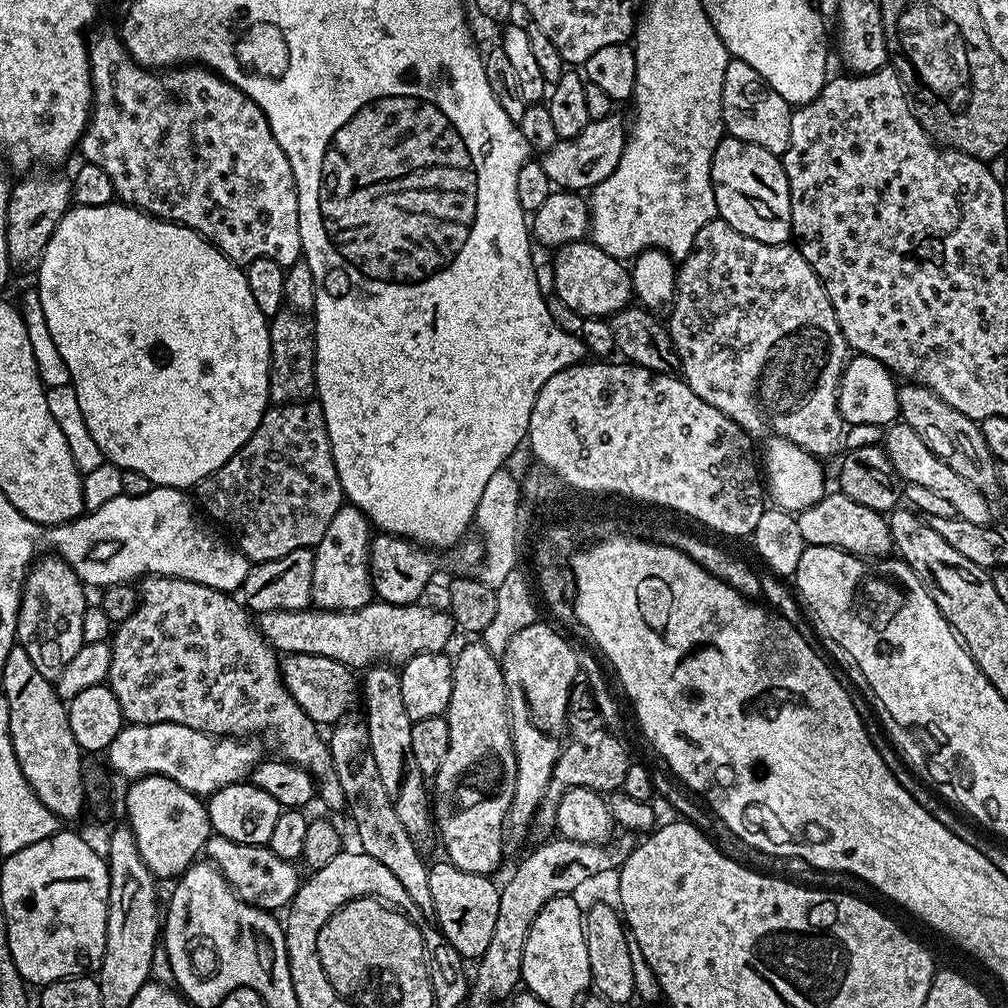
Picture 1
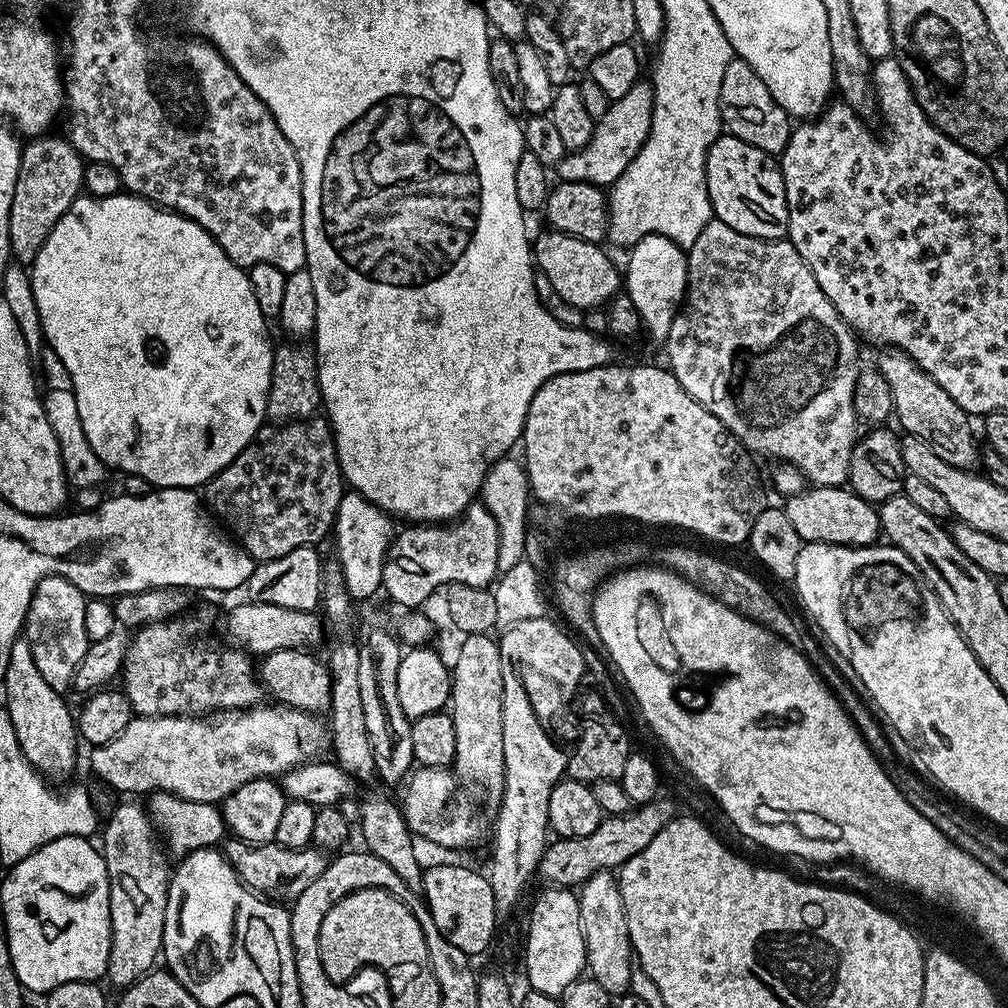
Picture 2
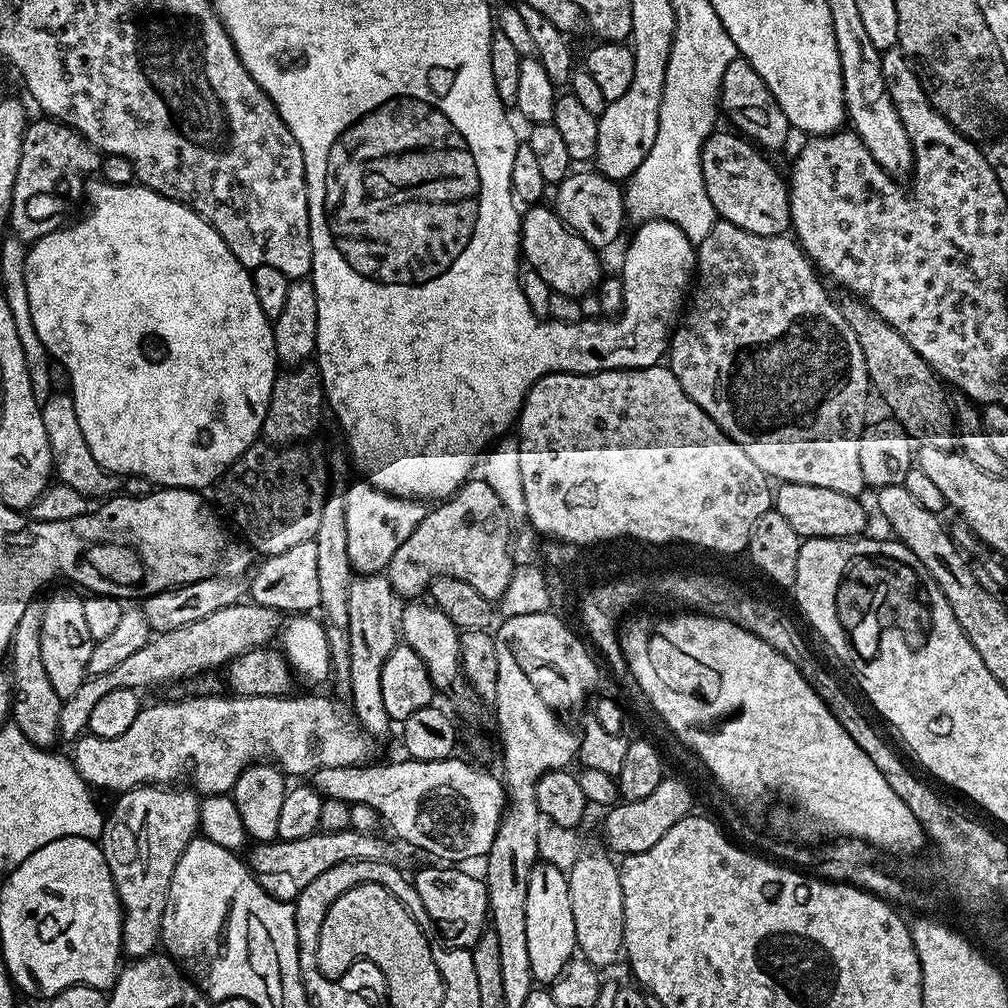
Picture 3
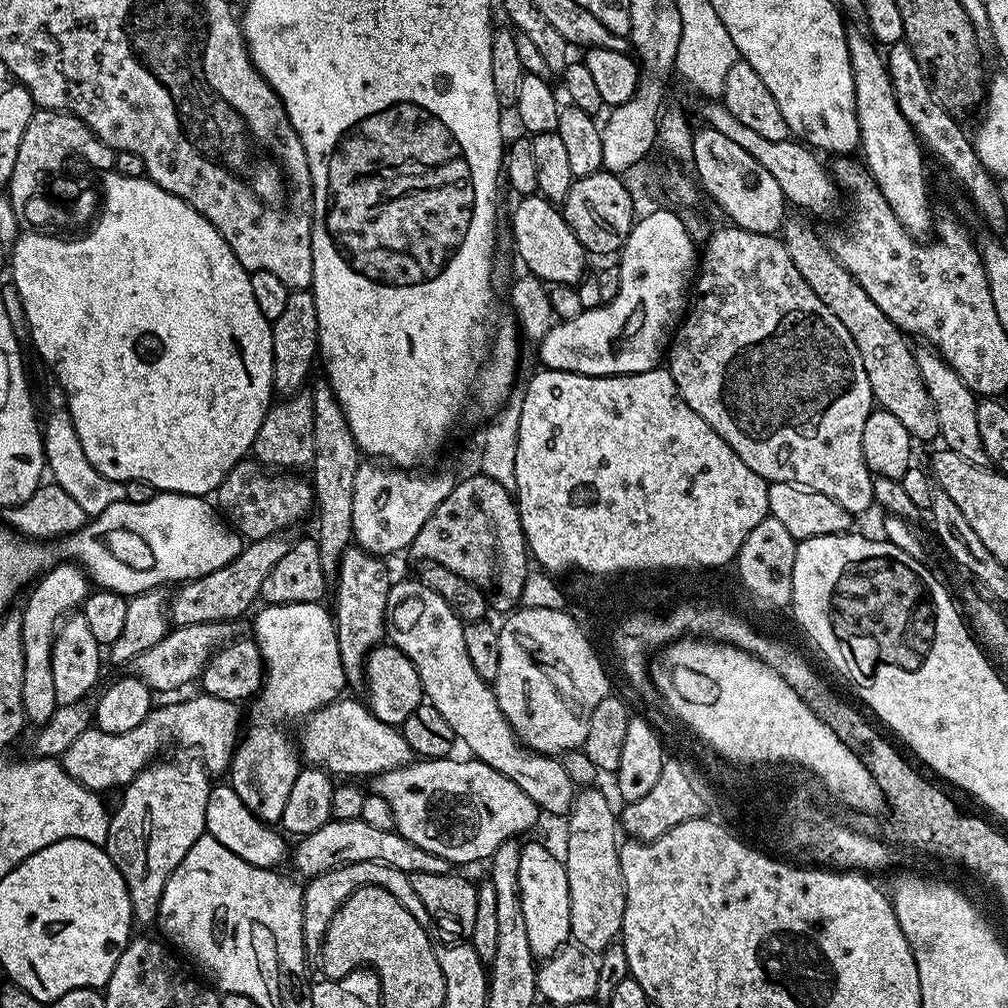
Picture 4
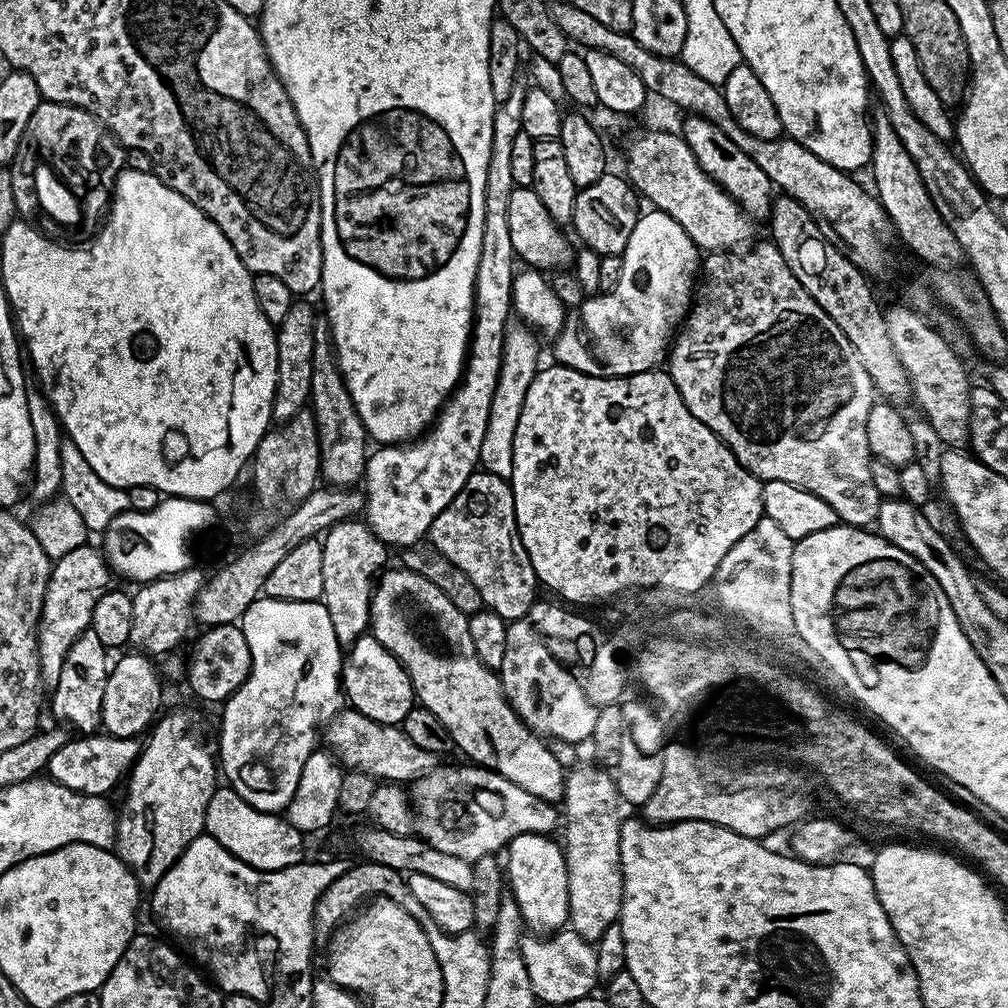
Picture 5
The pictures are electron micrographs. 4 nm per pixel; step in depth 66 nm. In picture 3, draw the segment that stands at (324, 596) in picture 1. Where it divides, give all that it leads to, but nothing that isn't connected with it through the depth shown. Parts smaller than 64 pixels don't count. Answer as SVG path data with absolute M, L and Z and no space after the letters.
M363 478L357 481L342 492L346 506L346 554L350 554L353 573L375 576L387 569L394 550L414 534L414 526L422 522L426 508L419 500L378 490Z

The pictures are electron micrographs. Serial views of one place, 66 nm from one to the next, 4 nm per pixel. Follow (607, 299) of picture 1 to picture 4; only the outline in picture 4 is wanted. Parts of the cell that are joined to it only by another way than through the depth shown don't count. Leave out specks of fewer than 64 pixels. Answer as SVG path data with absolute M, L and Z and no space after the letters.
M522 196L515 201L516 209L512 212L512 240L516 243L516 252L525 264L527 271L532 273L544 284L579 285L585 279L584 248L574 238L574 230L566 222L563 211L553 201L535 196Z

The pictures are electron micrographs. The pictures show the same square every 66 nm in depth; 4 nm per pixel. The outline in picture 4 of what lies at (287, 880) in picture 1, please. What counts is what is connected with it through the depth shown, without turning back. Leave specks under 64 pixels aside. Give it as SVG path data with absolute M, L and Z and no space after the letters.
M328 820L314 834L299 837L290 852L290 861L296 867L297 877L311 878L318 874L326 874L343 864L354 862L378 862L386 866L394 866L394 870L402 870L409 874L442 874L449 871L446 858L438 858L438 854L430 854L430 850L422 850L422 846L414 846L402 834L395 830L378 830L368 825L365 820Z

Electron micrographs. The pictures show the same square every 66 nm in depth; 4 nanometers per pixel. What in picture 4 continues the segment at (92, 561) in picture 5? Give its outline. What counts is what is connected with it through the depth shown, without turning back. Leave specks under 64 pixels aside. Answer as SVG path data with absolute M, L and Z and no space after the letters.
M57 562L31 585L30 591L32 594L24 606L24 612L19 615L24 655L22 706L25 717L39 726L47 722L50 714L54 714L57 705L52 669L52 644L56 640L56 629L69 613L83 605L90 591L90 581L88 573L79 564Z

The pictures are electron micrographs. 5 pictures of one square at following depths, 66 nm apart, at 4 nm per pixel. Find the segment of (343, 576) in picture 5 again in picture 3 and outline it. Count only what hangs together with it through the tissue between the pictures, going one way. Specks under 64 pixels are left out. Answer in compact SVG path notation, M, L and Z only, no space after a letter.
M357 575L350 590L350 708L361 727L369 736L379 738L393 727L394 722L388 717L382 674L386 658L395 650L398 643L398 608L392 603L398 600L393 592L387 575Z

